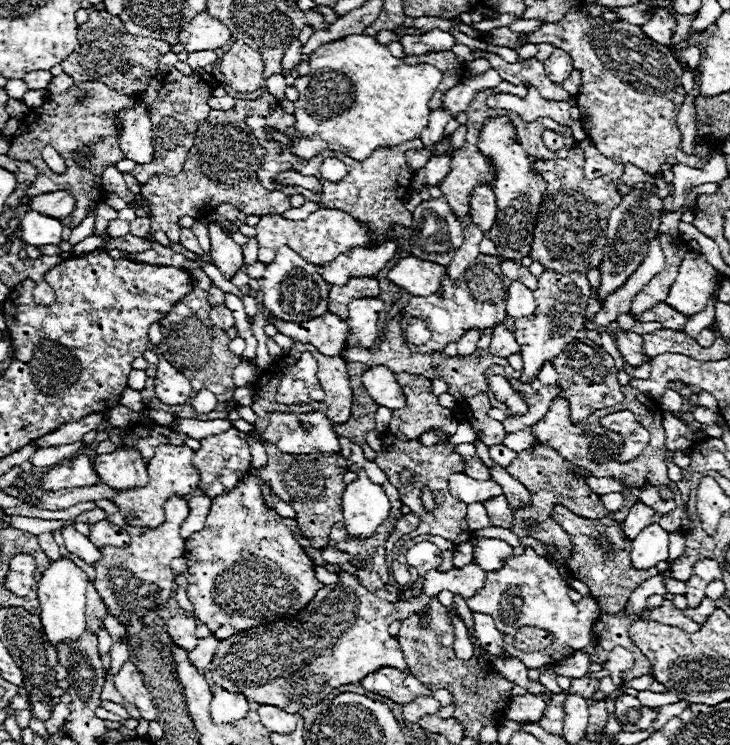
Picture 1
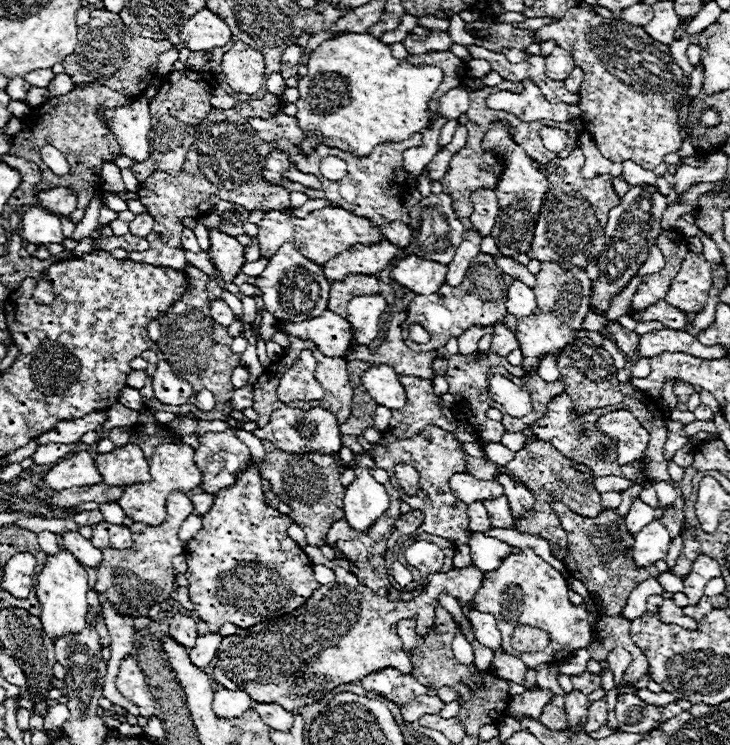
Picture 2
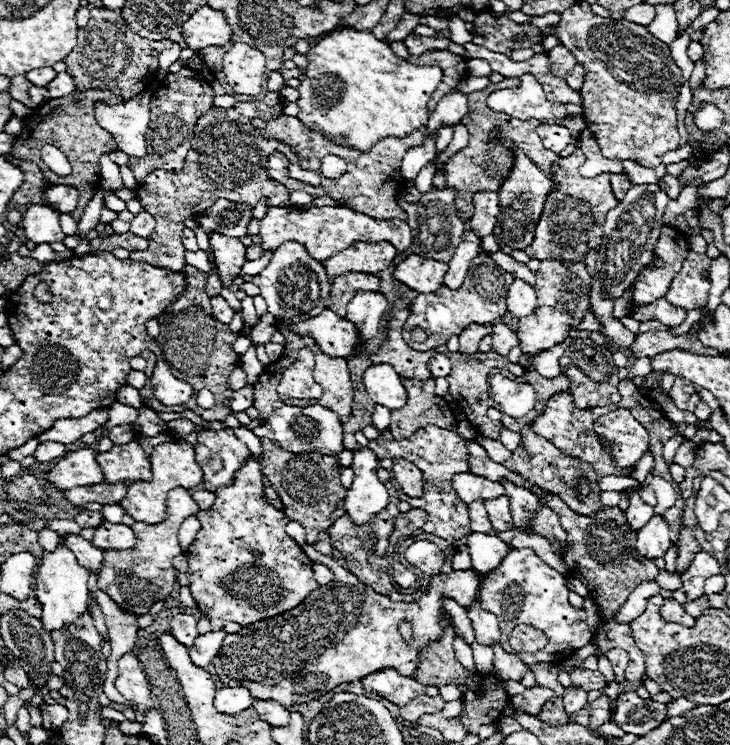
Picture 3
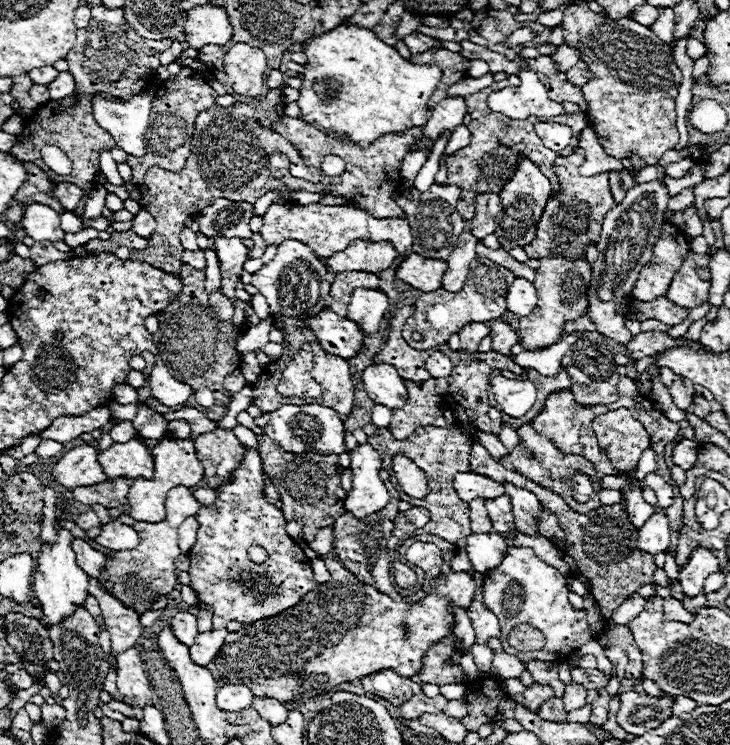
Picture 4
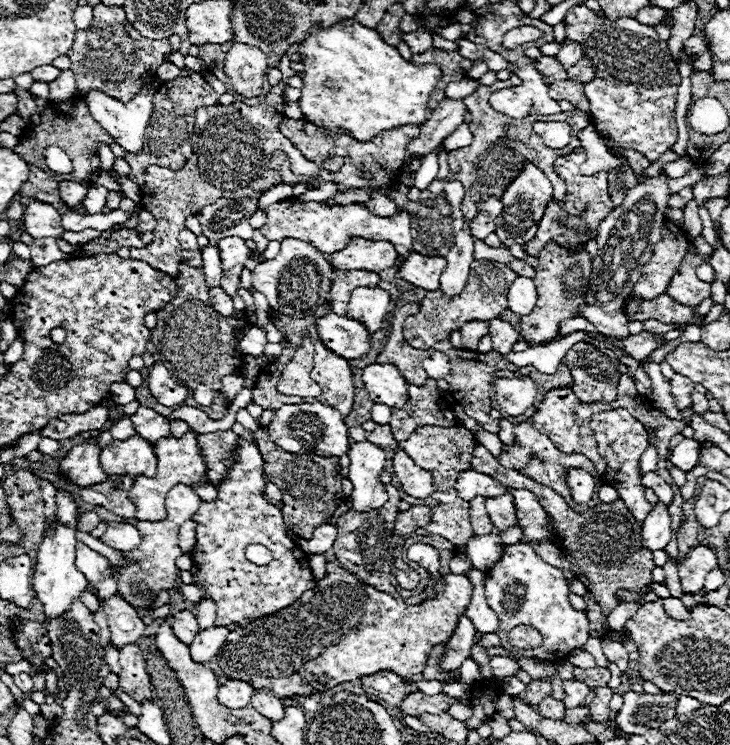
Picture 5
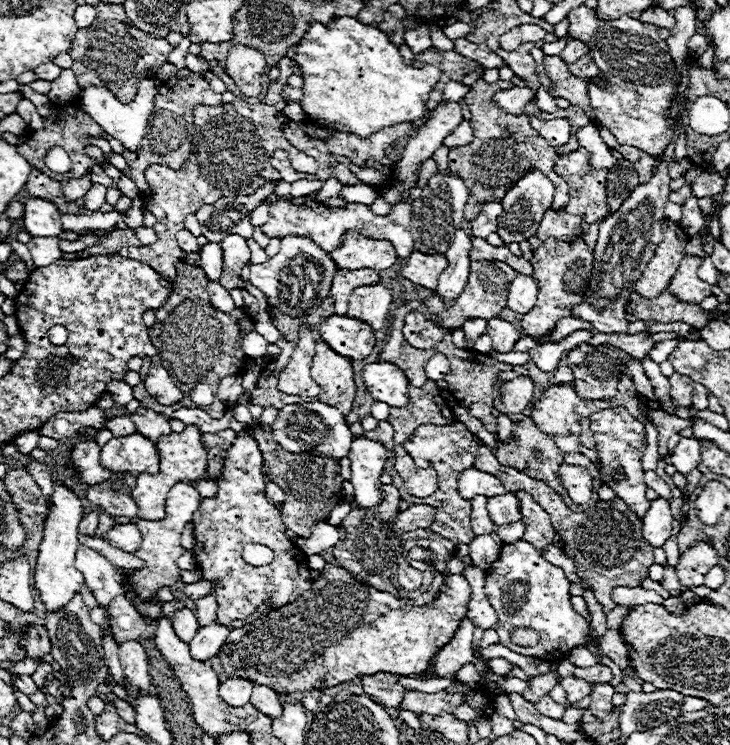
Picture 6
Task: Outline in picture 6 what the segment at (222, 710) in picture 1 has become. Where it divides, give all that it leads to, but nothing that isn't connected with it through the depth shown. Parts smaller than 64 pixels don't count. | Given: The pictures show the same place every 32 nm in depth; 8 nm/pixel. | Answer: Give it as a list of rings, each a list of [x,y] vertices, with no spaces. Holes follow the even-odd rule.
[[[228,678],[220,684],[220,698],[230,706],[244,706],[250,702],[252,682],[242,678]]]

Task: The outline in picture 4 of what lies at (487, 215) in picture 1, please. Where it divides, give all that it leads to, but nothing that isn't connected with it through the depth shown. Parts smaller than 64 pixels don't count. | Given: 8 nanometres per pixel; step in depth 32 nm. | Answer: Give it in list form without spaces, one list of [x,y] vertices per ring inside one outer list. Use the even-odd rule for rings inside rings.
[[[478,194],[474,204],[476,204],[476,214],[470,220],[470,232],[474,232],[476,238],[494,234],[496,216],[502,212],[498,194]]]

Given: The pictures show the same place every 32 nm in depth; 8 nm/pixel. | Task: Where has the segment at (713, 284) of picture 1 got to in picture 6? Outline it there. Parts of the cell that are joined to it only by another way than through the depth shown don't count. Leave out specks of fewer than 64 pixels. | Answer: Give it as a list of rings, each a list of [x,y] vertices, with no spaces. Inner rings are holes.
[[[684,256],[682,264],[678,268],[678,272],[674,274],[668,292],[678,298],[680,302],[688,302],[688,304],[700,304],[706,296],[710,296],[710,284],[700,280],[696,270],[702,264],[700,256]]]

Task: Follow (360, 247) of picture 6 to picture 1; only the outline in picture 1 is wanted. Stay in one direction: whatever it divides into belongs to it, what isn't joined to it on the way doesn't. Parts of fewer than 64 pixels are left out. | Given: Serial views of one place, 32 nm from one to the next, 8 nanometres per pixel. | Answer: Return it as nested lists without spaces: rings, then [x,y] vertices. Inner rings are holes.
[[[384,242],[378,248],[352,248],[340,254],[334,262],[320,266],[322,278],[328,284],[346,284],[352,276],[376,276],[396,254],[394,242]]]

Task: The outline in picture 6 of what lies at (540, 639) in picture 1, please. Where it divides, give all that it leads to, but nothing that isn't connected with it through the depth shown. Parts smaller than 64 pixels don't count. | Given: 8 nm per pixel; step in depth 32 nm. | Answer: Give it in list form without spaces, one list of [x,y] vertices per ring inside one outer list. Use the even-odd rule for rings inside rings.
[[[514,628],[510,634],[510,640],[522,648],[536,646],[540,642],[540,636],[532,628]]]

